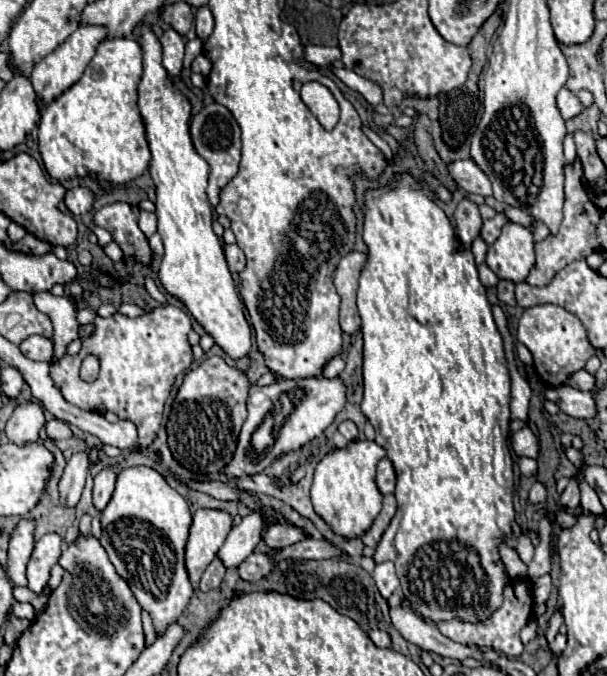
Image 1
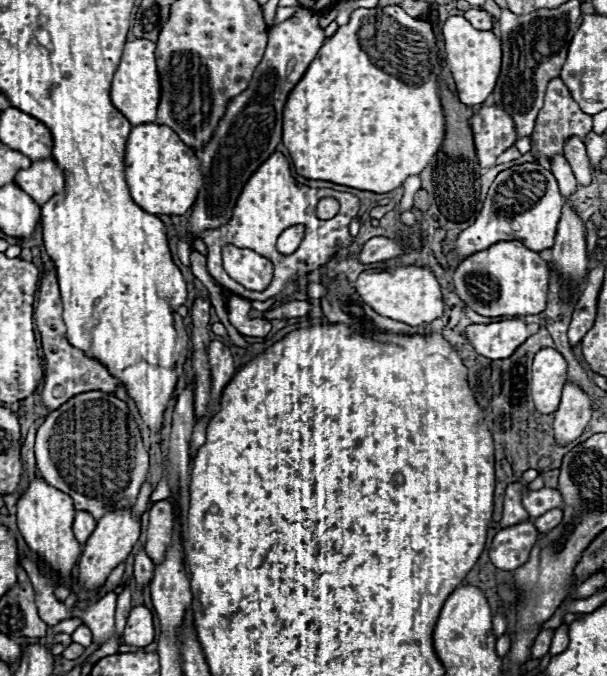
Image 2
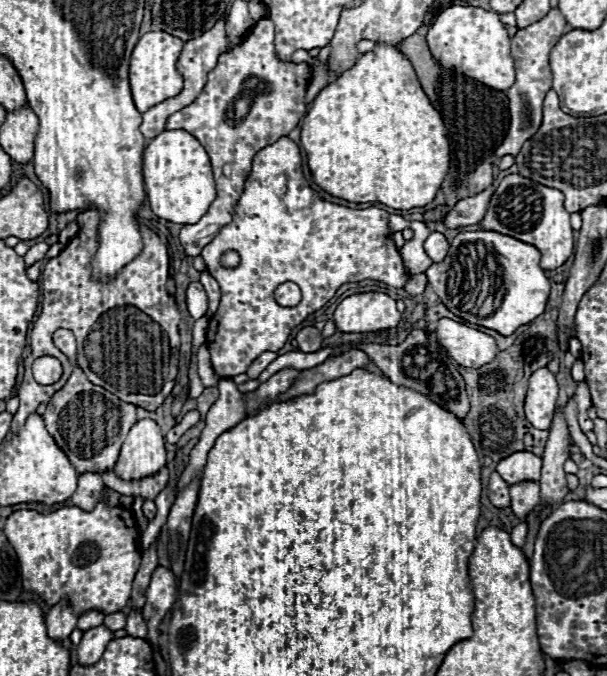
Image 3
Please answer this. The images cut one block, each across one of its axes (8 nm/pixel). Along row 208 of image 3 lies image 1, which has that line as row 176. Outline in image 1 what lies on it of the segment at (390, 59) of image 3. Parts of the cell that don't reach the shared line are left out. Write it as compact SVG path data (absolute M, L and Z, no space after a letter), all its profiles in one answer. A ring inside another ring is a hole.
M408 174L398 176L398 186L396 188L380 188L370 194L366 194L366 214L364 214L364 242L368 246L368 262L362 270L360 276L360 288L358 288L358 314L362 318L362 334L364 334L364 400L362 400L362 412L370 420L370 424L376 430L376 444L384 446L386 456L392 460L396 468L396 500L398 500L398 510L396 516L392 518L390 526L384 530L376 552L374 552L374 562L394 562L396 564L396 574L400 578L402 592L406 600L410 602L412 610L422 616L426 622L436 624L436 622L446 622L452 618L458 618L462 622L484 622L488 620L496 608L502 606L502 590L508 584L508 574L504 568L504 562L500 558L500 544L504 538L512 534L512 522L514 522L514 462L508 450L508 430L510 430L510 374L506 368L506 356L504 356L504 346L502 346L502 336L494 324L492 318L492 308L486 298L486 288L480 284L478 270L474 264L474 256L470 250L458 250L458 238L454 232L454 226L442 212L442 208L436 206L432 192L422 184L410 178ZM498 424L504 444L504 454L506 454L506 466L502 472L500 482L496 480L494 474L494 426Z

